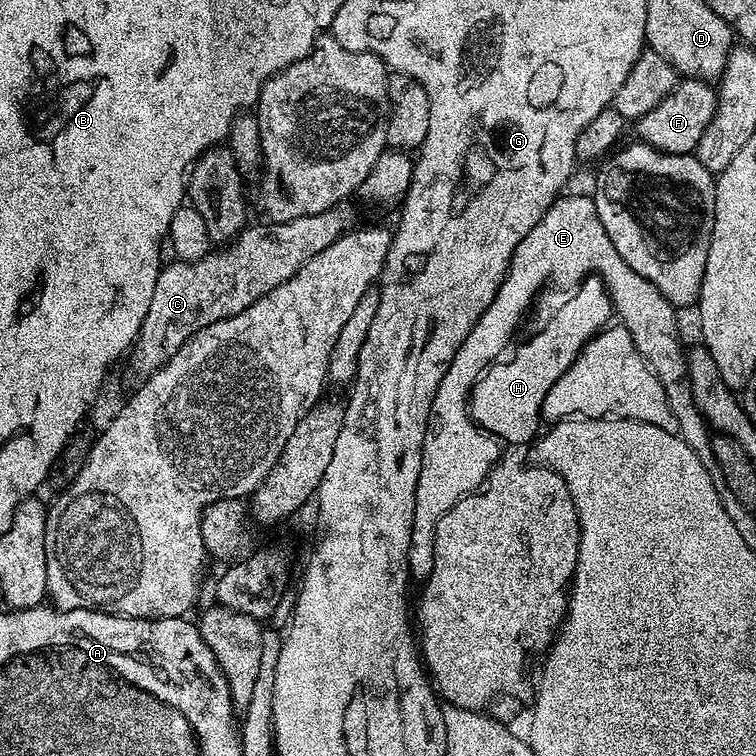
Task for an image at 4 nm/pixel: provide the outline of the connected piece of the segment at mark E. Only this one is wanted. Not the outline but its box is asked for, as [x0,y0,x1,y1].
[408,195,710,581]

